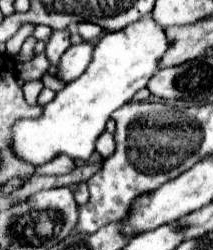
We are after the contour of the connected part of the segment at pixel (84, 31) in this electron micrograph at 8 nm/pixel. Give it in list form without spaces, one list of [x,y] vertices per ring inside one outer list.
[[[81,22],[81,24],[77,26],[77,30],[79,30],[79,34],[81,34],[81,38],[83,38],[85,42],[97,40],[97,38],[103,34],[103,28],[99,28],[97,24],[91,24],[91,22]]]

